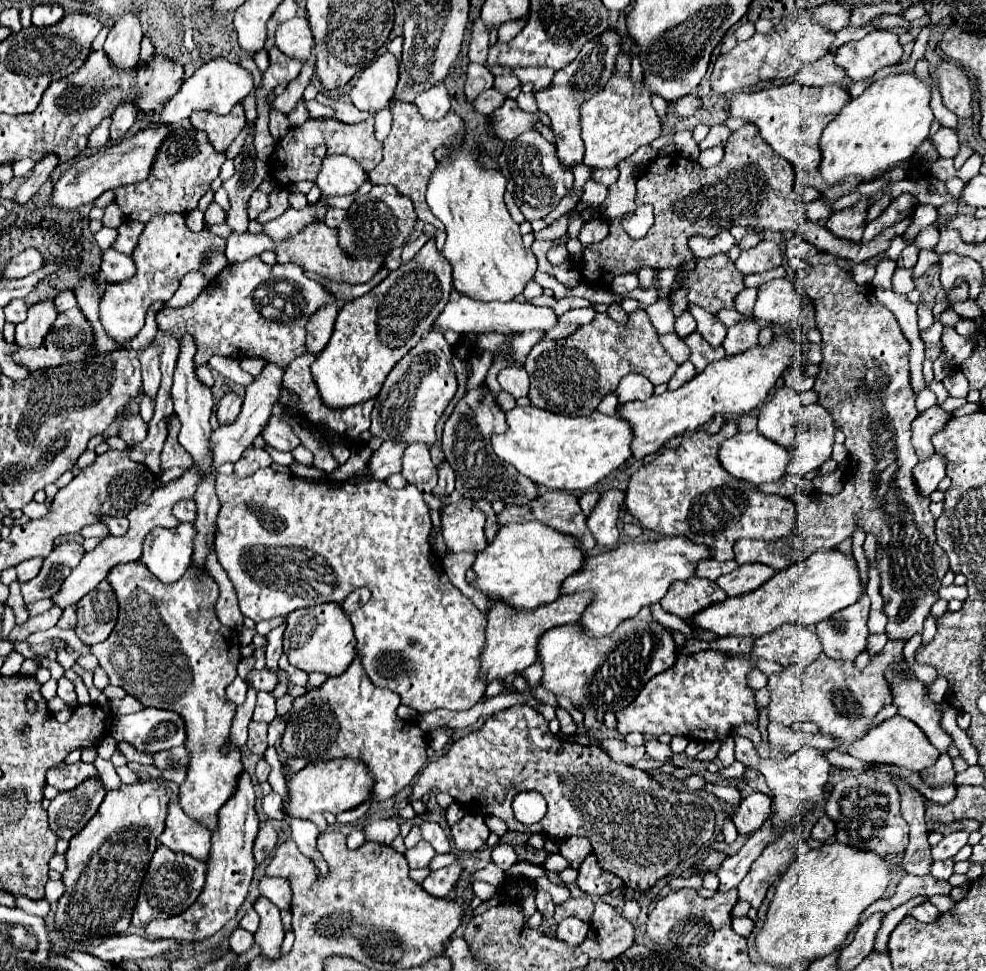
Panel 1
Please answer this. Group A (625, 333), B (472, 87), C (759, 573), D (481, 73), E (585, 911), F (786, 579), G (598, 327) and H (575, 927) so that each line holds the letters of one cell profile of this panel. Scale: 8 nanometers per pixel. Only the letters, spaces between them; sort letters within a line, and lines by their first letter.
A G
B D
C
E
F
H

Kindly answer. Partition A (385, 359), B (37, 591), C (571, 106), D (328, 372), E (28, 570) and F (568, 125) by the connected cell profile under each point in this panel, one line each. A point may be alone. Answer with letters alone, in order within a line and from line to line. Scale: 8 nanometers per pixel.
A D
B
C F
E

